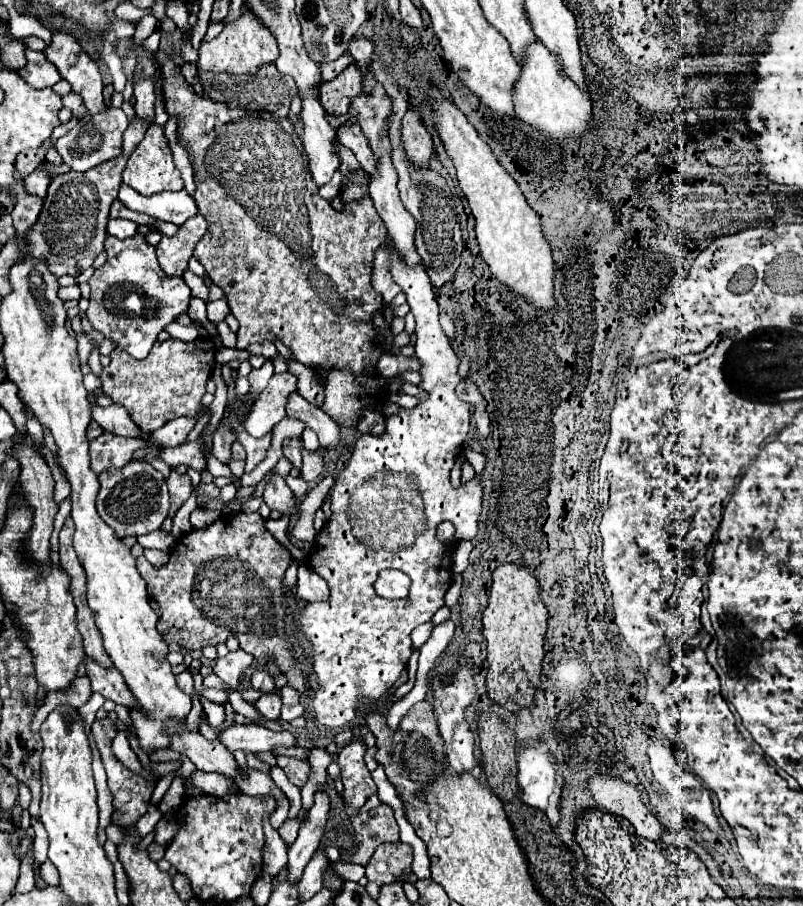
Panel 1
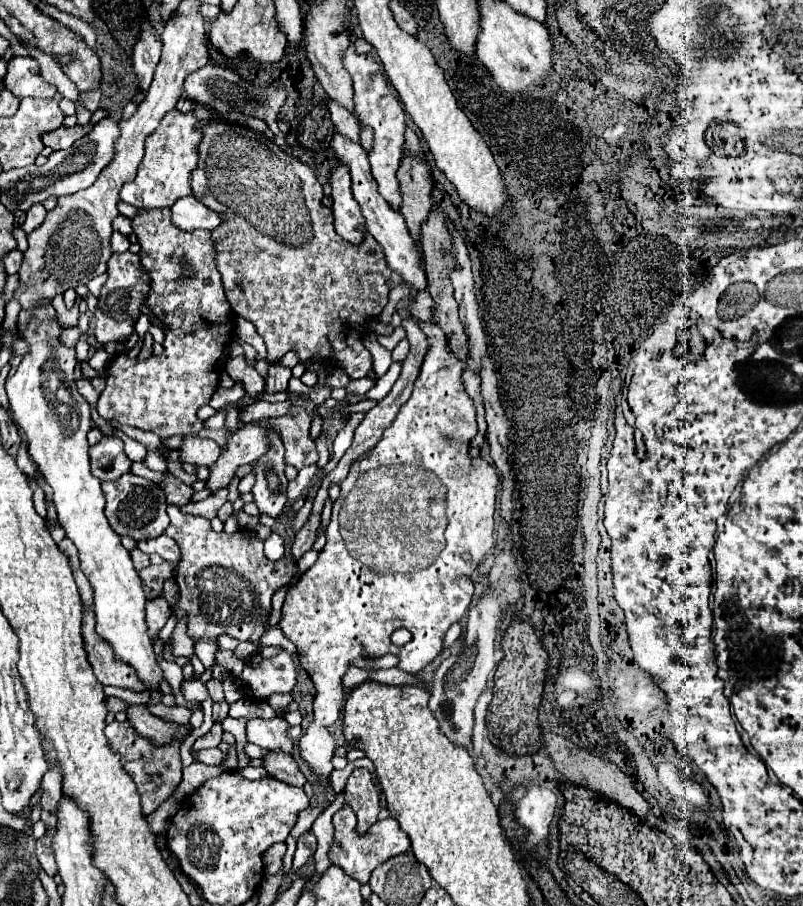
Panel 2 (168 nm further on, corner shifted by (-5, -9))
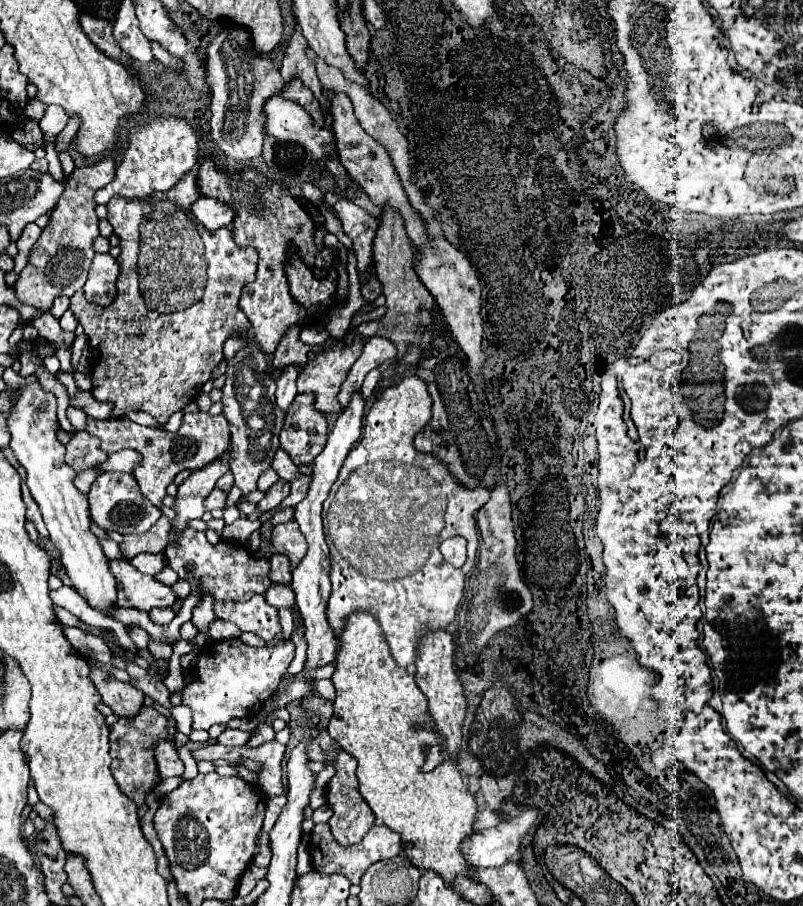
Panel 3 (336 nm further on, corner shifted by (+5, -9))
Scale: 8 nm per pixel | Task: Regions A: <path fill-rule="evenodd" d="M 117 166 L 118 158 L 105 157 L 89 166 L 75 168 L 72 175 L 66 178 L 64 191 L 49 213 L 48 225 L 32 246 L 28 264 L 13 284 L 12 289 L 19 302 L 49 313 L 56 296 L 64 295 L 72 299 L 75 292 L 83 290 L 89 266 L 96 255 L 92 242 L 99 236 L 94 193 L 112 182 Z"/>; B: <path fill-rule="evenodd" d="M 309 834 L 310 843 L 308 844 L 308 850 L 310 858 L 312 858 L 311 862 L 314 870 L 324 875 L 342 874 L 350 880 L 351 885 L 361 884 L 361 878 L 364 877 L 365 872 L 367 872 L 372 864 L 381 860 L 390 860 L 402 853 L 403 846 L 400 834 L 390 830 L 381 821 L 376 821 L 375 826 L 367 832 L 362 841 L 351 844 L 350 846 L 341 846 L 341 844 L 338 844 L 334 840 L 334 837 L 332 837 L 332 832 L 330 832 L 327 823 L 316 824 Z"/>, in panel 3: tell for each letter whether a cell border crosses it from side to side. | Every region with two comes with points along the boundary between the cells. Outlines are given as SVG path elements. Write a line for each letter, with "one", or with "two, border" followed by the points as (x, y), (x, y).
A: one
B: one

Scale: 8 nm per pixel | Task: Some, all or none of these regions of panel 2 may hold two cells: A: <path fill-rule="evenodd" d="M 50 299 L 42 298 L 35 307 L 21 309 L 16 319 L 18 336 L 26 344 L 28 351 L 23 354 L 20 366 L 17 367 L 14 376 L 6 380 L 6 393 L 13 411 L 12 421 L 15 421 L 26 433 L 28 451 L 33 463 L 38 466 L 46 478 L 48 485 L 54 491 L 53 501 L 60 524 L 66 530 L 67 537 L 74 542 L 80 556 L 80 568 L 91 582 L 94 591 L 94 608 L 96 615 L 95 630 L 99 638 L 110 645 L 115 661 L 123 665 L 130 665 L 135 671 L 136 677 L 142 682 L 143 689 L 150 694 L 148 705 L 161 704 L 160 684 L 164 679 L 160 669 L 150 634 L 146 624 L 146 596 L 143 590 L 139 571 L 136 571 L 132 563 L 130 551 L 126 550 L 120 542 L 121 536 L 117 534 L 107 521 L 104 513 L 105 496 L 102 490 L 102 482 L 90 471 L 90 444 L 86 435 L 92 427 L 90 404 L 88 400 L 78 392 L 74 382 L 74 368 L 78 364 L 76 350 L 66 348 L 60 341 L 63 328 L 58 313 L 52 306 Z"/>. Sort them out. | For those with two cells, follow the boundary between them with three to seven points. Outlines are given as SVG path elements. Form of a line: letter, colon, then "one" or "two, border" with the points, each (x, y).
A: one

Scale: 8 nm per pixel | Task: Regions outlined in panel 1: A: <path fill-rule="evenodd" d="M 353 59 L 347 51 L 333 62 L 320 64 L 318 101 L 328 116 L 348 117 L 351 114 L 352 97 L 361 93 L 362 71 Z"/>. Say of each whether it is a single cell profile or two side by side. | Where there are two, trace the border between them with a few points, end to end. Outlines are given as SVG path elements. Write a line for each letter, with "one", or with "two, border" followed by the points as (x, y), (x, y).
A: two, border (354, 63), (348, 64), (332, 79), (320, 83)

